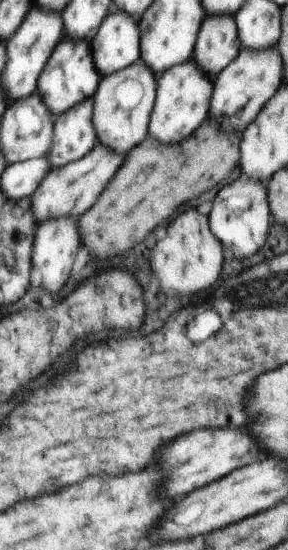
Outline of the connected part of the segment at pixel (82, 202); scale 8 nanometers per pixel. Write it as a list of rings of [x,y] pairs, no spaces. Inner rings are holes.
[[[97,142],[92,151],[81,157],[80,160],[54,169],[47,175],[39,189],[32,195],[33,211],[35,211],[39,224],[53,217],[79,217],[95,203],[97,195],[101,193],[105,183],[113,177],[113,173],[117,171],[117,167],[123,161],[123,155],[111,153],[111,151],[113,149],[107,149],[105,145]]]

